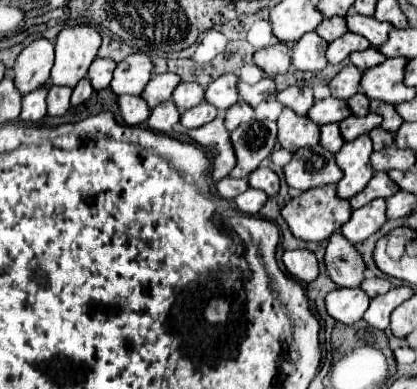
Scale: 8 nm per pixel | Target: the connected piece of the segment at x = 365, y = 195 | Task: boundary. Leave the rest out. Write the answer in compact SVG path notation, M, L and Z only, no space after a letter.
M379 171L379 173L375 173L375 175L371 177L371 181L367 183L367 187L365 187L363 191L359 191L357 195L353 195L353 197L349 199L349 203L351 203L353 209L359 209L359 207L367 205L369 201L373 201L373 199L377 199L377 197L387 199L387 197L395 195L397 191L399 191L399 189L397 189L397 185L393 185L393 181L389 179L389 175L387 175L385 171Z

